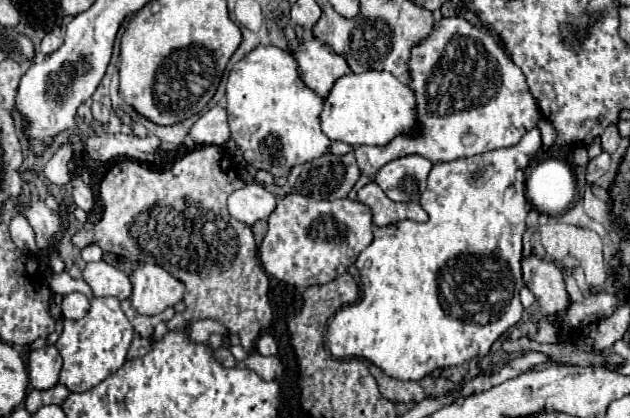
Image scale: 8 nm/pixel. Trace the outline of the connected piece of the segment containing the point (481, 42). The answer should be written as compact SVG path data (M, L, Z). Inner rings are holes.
M462 17L442 19L434 25L432 33L414 47L410 77L410 87L414 87L418 95L420 133L414 137L398 135L398 139L384 147L356 147L354 153L362 175L374 177L388 161L412 153L436 163L512 147L542 119L522 69L510 61L490 35ZM466 133L474 135L474 141L466 143Z

